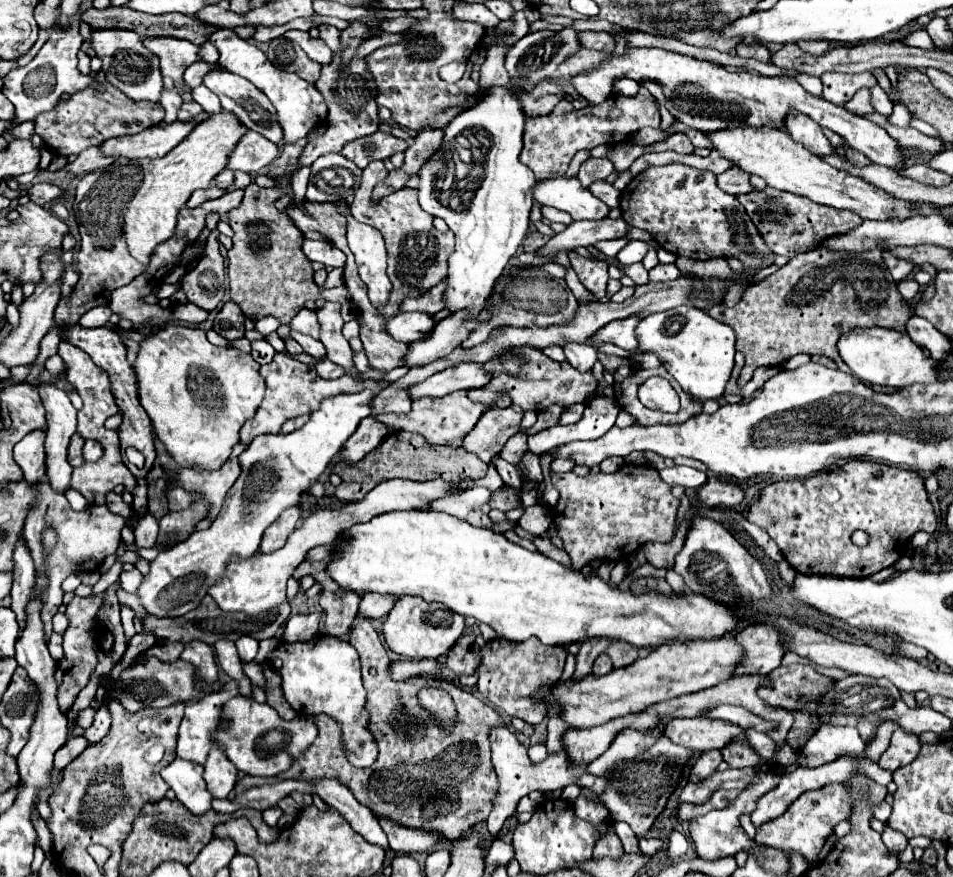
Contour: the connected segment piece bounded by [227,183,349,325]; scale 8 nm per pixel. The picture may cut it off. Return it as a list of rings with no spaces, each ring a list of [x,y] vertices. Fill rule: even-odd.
[[[251,183],[245,189],[245,197],[239,207],[227,213],[227,223],[235,231],[233,247],[229,251],[229,299],[235,301],[245,317],[259,321],[261,317],[273,315],[281,319],[283,325],[289,325],[291,319],[303,309],[305,301],[327,299],[337,301],[341,305],[349,303],[349,291],[345,285],[329,289],[325,293],[319,291],[319,285],[313,281],[311,263],[301,253],[303,233],[289,223],[289,219],[275,209],[275,199],[283,193],[277,189],[261,189]],[[253,245],[263,245],[257,251],[257,265],[253,265]]]

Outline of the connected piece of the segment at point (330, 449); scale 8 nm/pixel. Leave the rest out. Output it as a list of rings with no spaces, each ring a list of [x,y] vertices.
[[[369,389],[327,397],[321,401],[321,407],[311,413],[309,421],[301,429],[297,429],[289,435],[259,435],[259,437],[255,437],[249,443],[249,447],[239,455],[239,461],[243,467],[241,477],[225,495],[223,507],[217,515],[217,519],[211,523],[211,527],[205,531],[195,531],[187,541],[159,553],[157,559],[149,563],[149,573],[143,577],[139,589],[135,591],[135,595],[141,601],[141,607],[149,615],[159,617],[159,619],[161,617],[181,617],[181,615],[197,609],[201,599],[207,595],[207,589],[223,575],[227,559],[231,555],[239,555],[239,557],[255,555],[261,545],[263,531],[279,517],[281,511],[285,511],[291,505],[299,505],[301,493],[311,483],[315,483],[317,477],[327,469],[329,461],[339,453],[339,449],[351,437],[351,433],[355,433],[359,421],[363,417],[371,415],[373,399],[375,399],[375,391],[369,391]]]

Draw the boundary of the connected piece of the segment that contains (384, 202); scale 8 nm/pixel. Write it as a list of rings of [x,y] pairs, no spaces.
[[[373,161],[367,169],[363,169],[363,179],[359,189],[355,191],[355,203],[349,205],[351,215],[365,225],[371,225],[373,229],[381,231],[387,247],[387,275],[393,283],[391,297],[387,305],[393,307],[391,317],[399,313],[399,303],[407,297],[417,297],[419,293],[431,289],[437,285],[437,281],[445,279],[447,275],[447,257],[451,255],[455,235],[451,231],[439,233],[433,227],[433,217],[425,213],[417,203],[417,191],[405,189],[395,191],[387,197],[383,197],[377,205],[369,201],[373,187],[387,177],[387,169],[383,161]]]

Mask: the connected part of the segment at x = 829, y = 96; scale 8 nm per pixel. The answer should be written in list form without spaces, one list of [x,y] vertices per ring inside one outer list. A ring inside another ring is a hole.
[[[825,73],[825,99],[837,105],[845,105],[861,87],[875,87],[877,79],[873,73],[847,75],[847,73]]]

